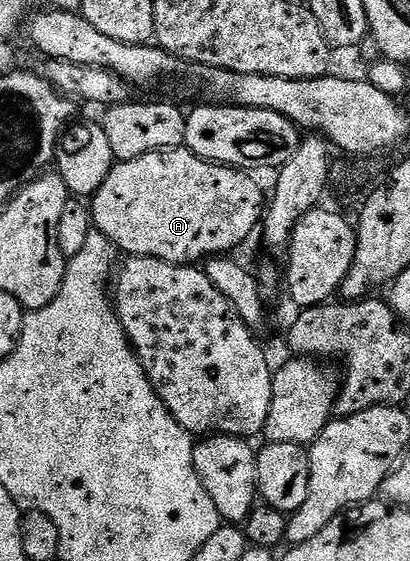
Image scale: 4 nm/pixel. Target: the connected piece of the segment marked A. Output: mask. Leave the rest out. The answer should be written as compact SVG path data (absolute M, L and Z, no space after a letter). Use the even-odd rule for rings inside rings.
M173 147L171 149L161 149L159 153L147 153L138 159L129 161L116 161L113 164L110 175L106 175L106 183L98 192L93 193L90 198L90 208L92 211L92 224L110 243L114 243L121 254L134 257L153 257L162 259L171 265L191 265L203 263L209 257L219 257L231 254L232 249L236 249L252 232L257 232L258 226L262 221L262 210L266 205L266 193L260 190L260 185L255 181L255 176L249 175L243 169L234 169L231 165L218 165L214 161L207 161L198 155L194 155L190 150L183 147Z

